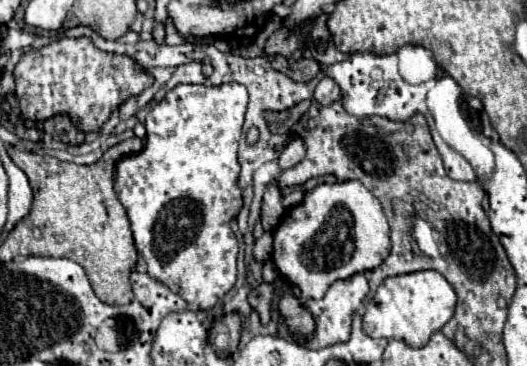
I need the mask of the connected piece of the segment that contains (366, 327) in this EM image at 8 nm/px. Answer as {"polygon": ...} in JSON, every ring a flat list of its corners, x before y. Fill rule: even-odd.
{"polygon":[[435,270,389,276,367,302,367,310,363,314,363,332,371,338,395,338,413,348,421,348,429,342,433,332,441,330,449,322,455,312,455,302,457,296,451,284]]}

